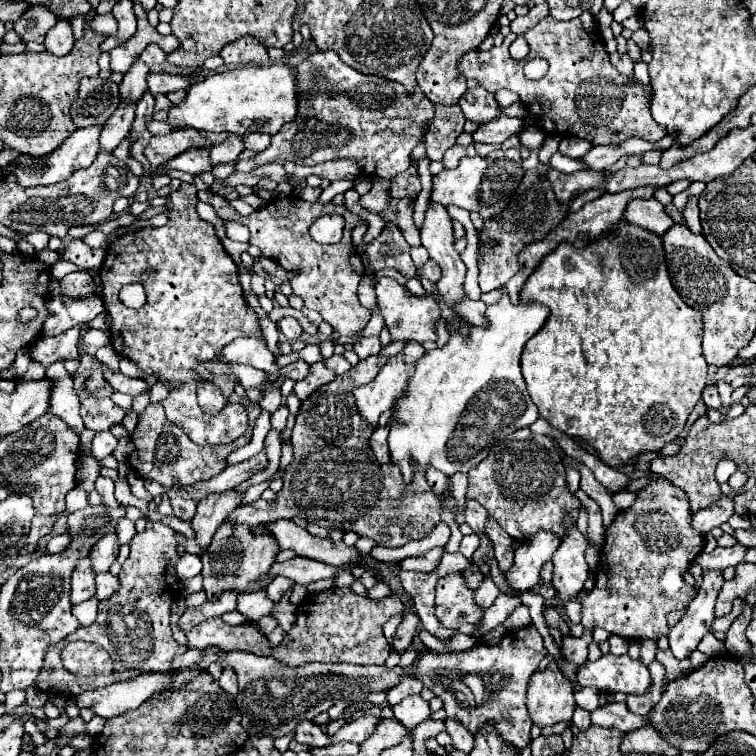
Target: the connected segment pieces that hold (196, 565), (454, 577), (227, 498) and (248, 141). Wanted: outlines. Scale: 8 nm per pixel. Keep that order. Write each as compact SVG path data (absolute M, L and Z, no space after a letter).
M184 552L180 562L176 564L176 572L178 572L180 580L186 580L186 578L192 578L192 576L200 574L200 570L202 570L202 560L198 556L188 554L188 552Z
M460 572L448 574L436 586L436 616L442 626L456 630L460 624L476 622L482 610L474 604L472 590L466 588Z
M226 490L222 494L214 494L214 496L206 496L206 500L198 502L198 512L196 516L190 520L192 528L196 530L196 542L206 548L210 546L210 540L214 536L214 532L218 530L218 526L222 524L222 520L240 506L244 494L236 492L236 490Z
M248 132L248 134L244 134L244 144L246 144L248 150L262 152L270 146L270 136L260 134L260 132Z

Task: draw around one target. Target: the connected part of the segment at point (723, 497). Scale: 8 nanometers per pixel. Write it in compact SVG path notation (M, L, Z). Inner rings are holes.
M720 494L720 500L716 504L710 504L710 508L704 508L702 512L694 514L692 526L700 534L708 534L712 528L728 522L732 514L734 514L734 498L728 494Z

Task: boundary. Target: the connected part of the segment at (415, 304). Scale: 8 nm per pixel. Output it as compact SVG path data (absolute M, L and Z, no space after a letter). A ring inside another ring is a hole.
M378 278L376 282L376 298L378 298L378 308L382 310L384 322L392 334L392 342L396 340L416 340L416 342L426 342L426 340L436 340L434 332L434 322L440 318L438 304L434 304L434 298L426 294L424 298L416 298L410 294L404 286L400 286L392 278Z

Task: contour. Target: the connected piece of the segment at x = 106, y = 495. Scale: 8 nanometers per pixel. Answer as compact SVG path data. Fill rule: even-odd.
M98 476L98 478L96 478L96 490L98 490L98 494L102 496L104 504L108 504L108 506L118 504L118 502L116 502L116 498L114 498L114 480Z

